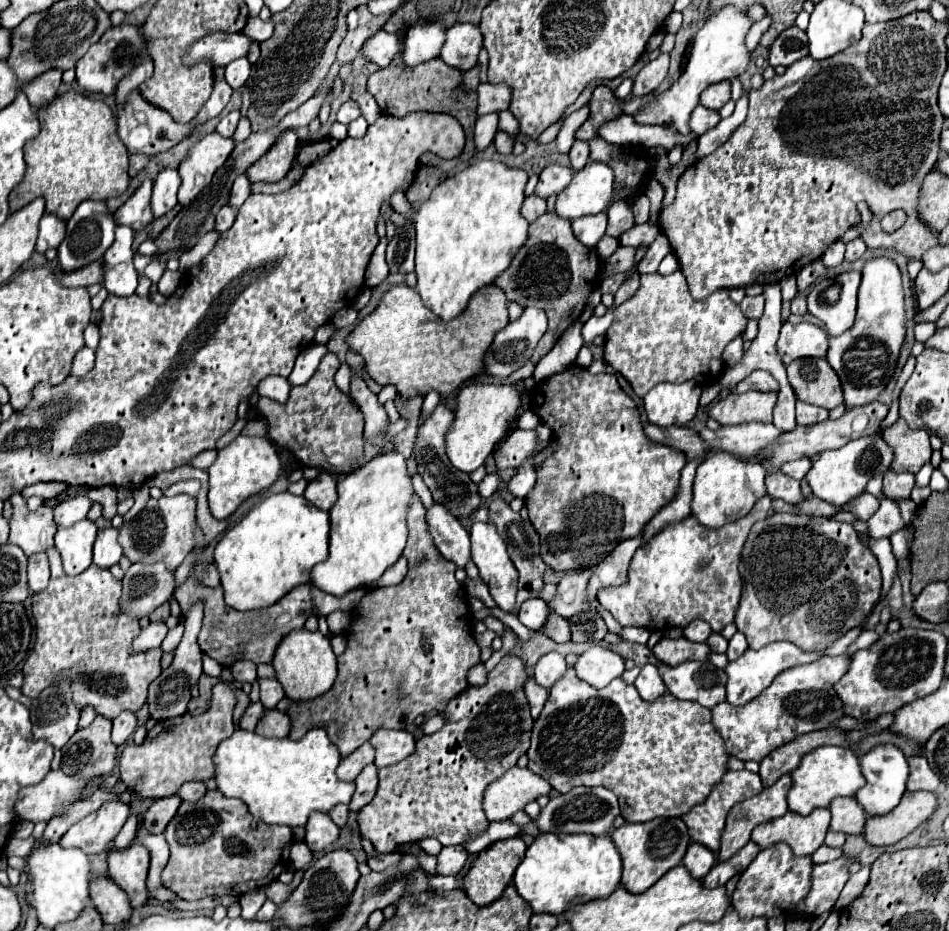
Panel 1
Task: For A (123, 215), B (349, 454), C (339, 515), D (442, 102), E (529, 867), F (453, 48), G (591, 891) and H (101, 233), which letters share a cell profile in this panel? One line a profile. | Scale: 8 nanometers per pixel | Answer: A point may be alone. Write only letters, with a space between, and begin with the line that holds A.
A
B
C
D
E G
F
H

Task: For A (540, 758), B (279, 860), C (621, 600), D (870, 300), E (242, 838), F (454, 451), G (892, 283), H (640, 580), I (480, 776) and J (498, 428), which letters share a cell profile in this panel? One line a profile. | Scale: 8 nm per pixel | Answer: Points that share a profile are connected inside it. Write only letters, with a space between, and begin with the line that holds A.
A
B E
C H
D G
F J
I

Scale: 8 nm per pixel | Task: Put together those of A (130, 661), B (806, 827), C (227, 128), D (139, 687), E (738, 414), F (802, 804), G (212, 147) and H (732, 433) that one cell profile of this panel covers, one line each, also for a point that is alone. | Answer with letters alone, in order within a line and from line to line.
A D
B
C
E
F
G
H

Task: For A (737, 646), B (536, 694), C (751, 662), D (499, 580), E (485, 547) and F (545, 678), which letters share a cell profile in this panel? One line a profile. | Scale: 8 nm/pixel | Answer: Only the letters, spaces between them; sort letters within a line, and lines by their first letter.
A
B
C
D E
F

